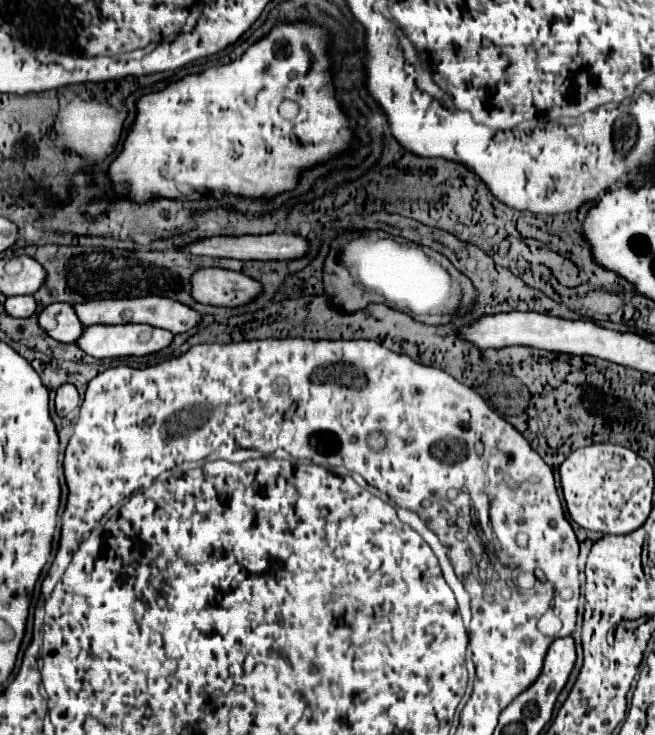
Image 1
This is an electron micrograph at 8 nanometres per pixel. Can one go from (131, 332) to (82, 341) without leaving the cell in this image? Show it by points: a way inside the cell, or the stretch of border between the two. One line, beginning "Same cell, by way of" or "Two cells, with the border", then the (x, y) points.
Same cell, by way of (106, 333)

